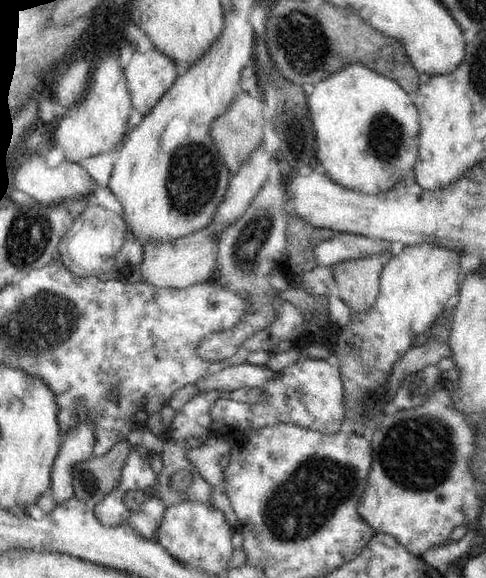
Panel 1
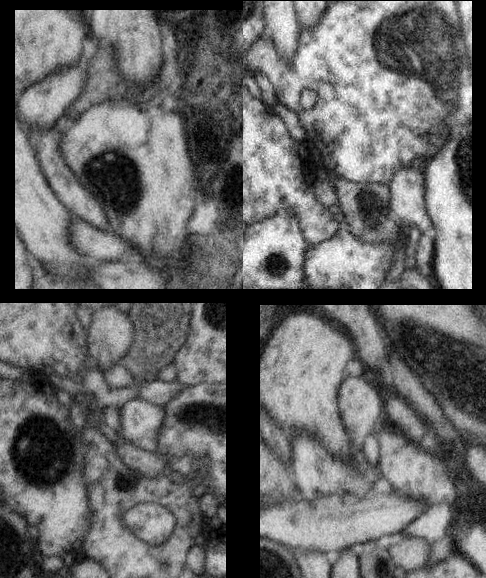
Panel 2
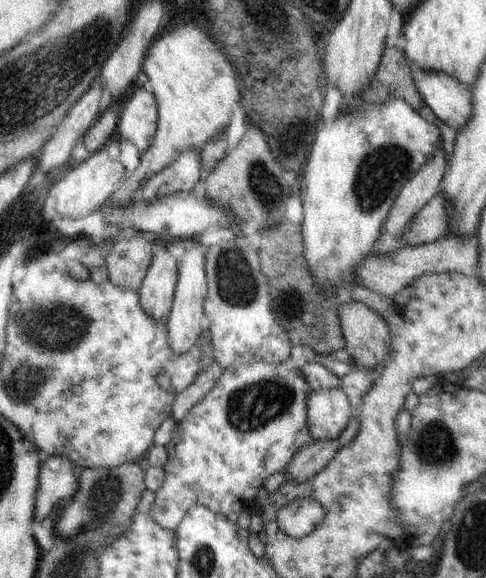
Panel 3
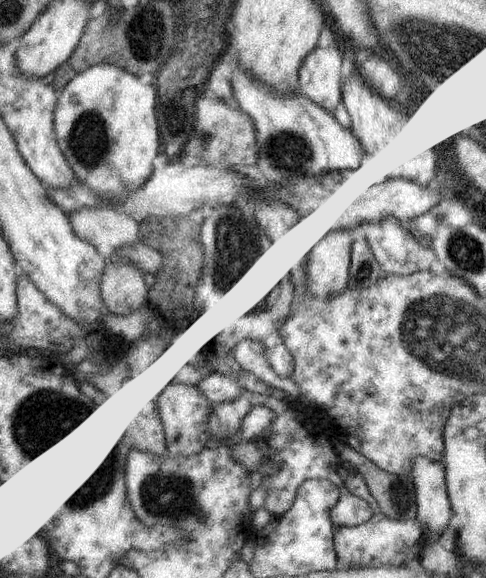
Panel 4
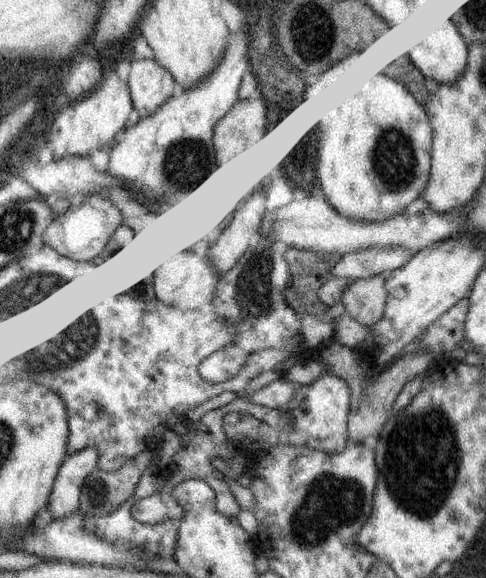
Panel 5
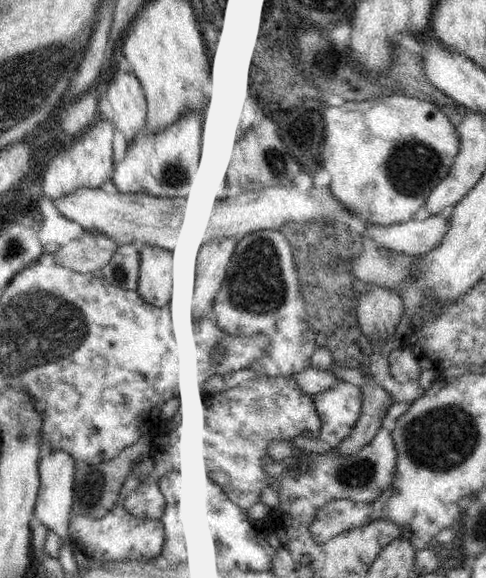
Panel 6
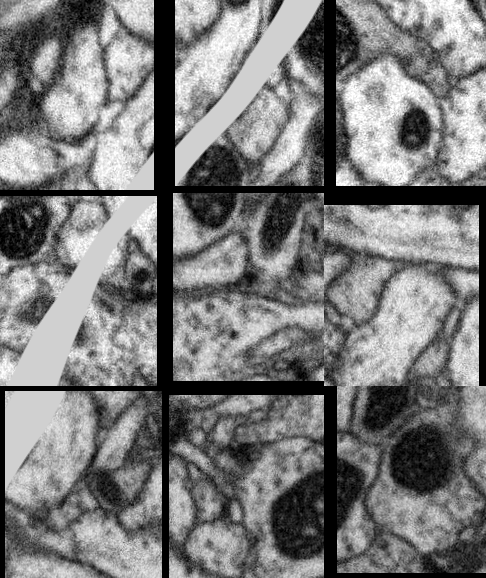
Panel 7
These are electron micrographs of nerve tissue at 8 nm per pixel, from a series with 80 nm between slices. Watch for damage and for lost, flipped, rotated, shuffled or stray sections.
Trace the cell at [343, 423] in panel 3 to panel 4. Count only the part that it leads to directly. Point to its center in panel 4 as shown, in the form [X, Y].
[184, 412]

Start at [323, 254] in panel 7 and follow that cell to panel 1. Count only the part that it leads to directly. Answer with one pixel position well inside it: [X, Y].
[344, 247]

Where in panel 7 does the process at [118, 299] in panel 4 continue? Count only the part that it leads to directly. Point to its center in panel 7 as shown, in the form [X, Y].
[356, 295]

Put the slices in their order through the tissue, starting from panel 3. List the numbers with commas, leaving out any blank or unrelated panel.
3, 2, 6, 4, 5, 1, 7

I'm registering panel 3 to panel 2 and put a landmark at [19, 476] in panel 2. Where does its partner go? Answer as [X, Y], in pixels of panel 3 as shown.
[463, 471]

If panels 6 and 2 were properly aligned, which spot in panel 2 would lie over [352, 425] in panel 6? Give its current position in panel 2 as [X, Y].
[134, 434]

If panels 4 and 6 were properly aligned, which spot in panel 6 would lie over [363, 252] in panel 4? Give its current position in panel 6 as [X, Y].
[125, 259]

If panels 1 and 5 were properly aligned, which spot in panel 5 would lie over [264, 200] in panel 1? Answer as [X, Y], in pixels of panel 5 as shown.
[272, 224]

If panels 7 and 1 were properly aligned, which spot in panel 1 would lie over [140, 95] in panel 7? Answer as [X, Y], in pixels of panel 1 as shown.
[161, 101]

